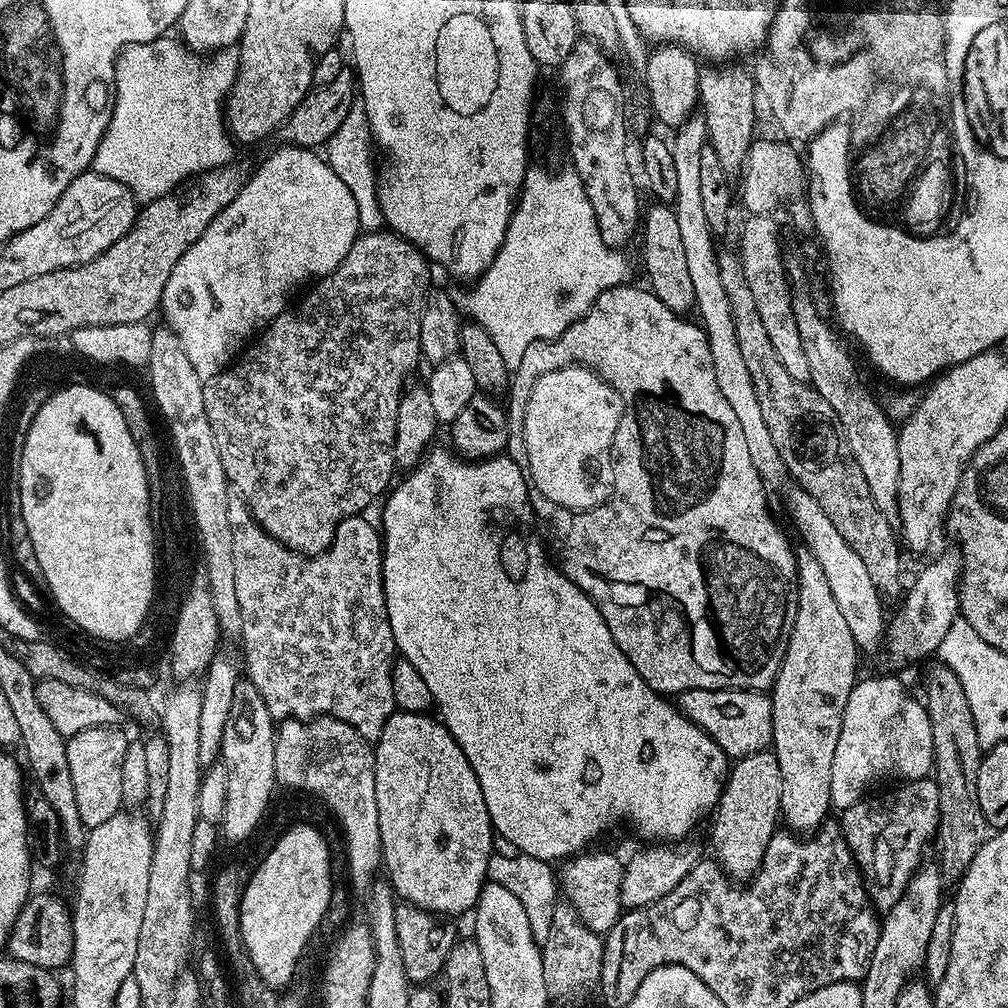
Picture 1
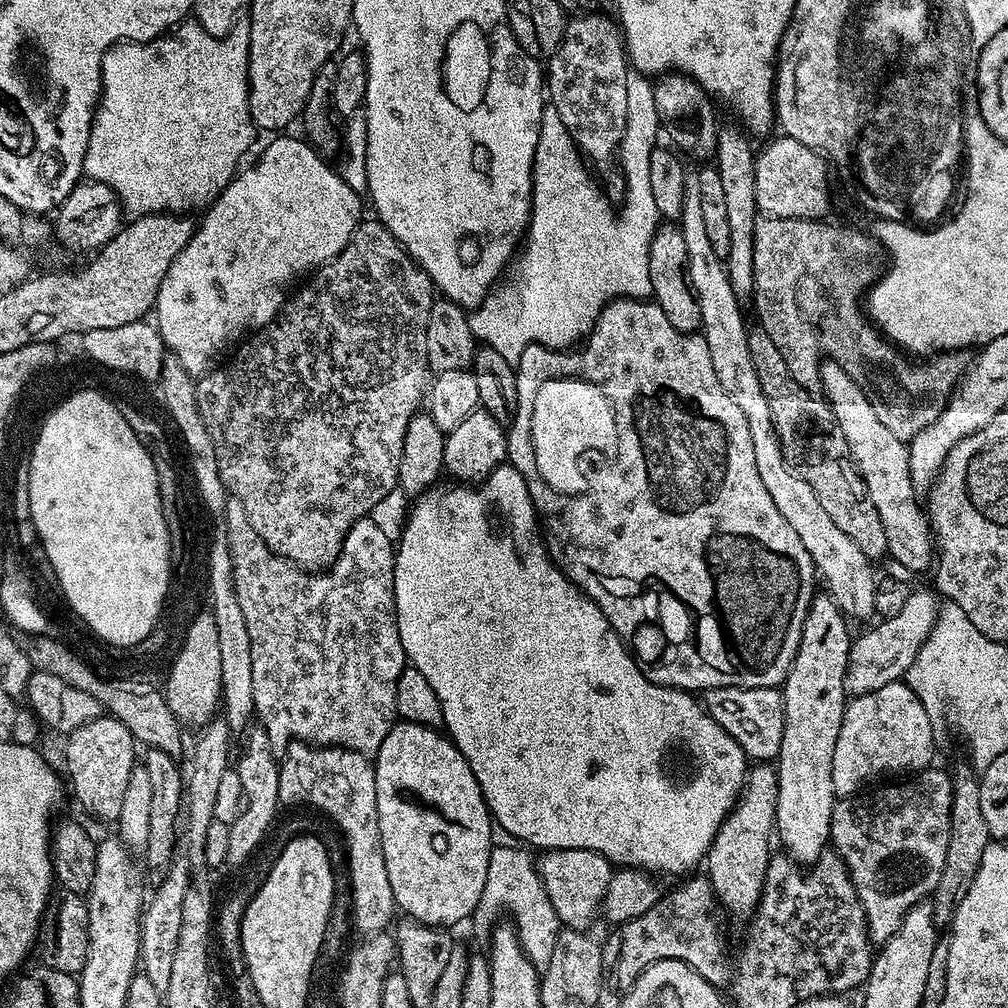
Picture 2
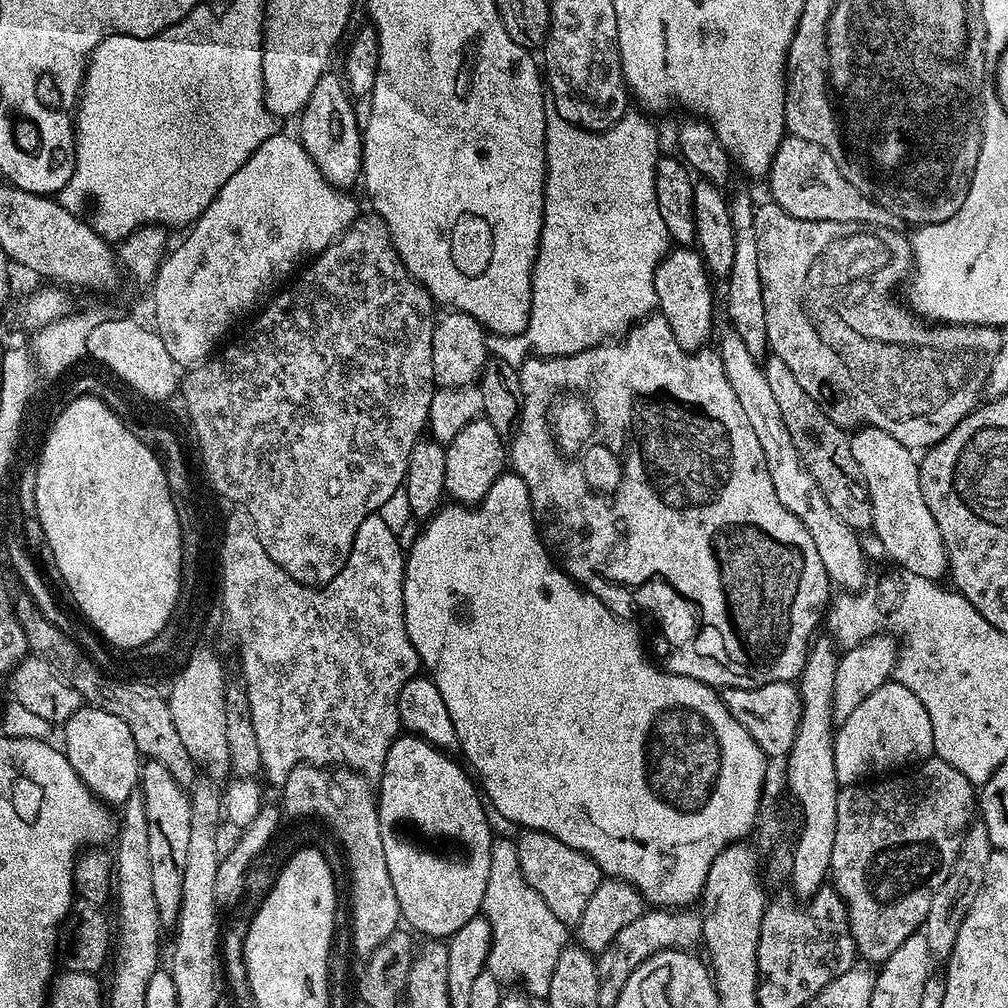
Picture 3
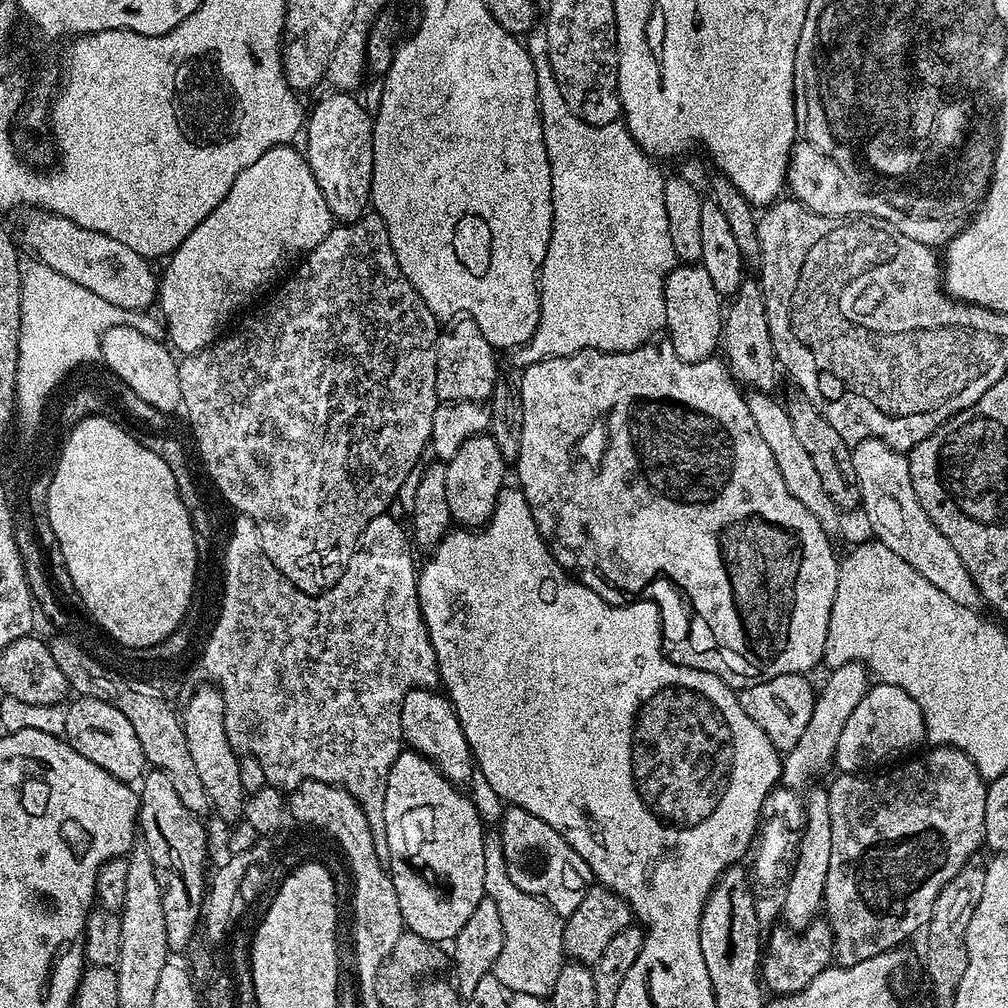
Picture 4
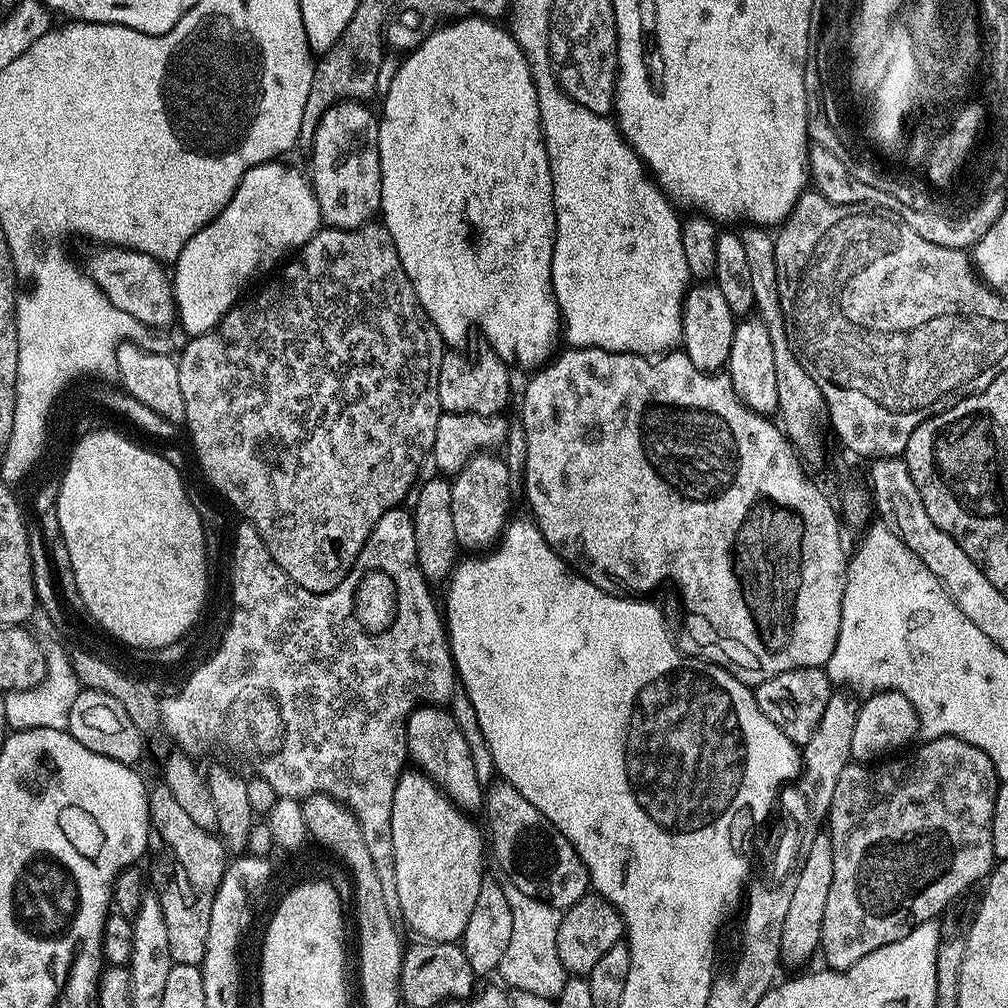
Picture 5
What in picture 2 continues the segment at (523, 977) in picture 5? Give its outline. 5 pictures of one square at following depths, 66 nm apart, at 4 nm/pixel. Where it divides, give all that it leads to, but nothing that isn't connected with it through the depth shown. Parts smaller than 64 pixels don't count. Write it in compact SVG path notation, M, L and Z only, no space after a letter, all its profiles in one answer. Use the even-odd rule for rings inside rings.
M498 844L493 847L490 862L487 863L486 884L470 920L478 930L484 929L487 925L486 930L500 918L498 916L502 910L510 910L524 953L537 969L542 970L550 962L562 925L540 878L535 859L533 856L531 858L525 847L509 845Z

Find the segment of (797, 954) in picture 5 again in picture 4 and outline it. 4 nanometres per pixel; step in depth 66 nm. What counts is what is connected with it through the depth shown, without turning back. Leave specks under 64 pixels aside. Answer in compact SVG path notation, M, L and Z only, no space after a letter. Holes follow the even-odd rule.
M821 786L806 796L807 820L800 833L800 849L798 862L794 866L794 874L790 874L790 886L786 886L786 906L783 923L796 932L803 932L821 915L824 907L824 891L826 890L826 873L830 870L830 802L827 787Z

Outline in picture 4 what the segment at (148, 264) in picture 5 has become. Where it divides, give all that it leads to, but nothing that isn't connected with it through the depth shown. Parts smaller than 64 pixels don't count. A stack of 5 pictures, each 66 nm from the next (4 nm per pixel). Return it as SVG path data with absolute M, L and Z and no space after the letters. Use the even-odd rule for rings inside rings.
M43 210L29 212L32 213L20 224L18 244L25 253L28 251L32 258L35 258L39 263L45 264L50 270L58 270L58 274L70 278L70 282L78 282L78 286L90 290L90 294L98 294L98 298L102 298L119 308L148 310L151 309L148 308L151 304L153 307L157 303L157 273L152 273L152 268L148 265L151 263L134 250L130 250L130 246L126 246L126 242L118 242L118 238L110 238L105 232L86 230L82 226L70 222L70 218L53 216L52 213Z

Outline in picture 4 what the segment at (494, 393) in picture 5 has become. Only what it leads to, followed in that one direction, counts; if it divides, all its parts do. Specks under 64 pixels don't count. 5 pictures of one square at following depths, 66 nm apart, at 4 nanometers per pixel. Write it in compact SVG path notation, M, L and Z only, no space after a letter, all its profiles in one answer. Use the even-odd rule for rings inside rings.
M470 318L449 323L436 337L436 398L440 402L487 401L498 379L497 349ZM457 323L457 324L456 324ZM449 327L449 328L448 328Z

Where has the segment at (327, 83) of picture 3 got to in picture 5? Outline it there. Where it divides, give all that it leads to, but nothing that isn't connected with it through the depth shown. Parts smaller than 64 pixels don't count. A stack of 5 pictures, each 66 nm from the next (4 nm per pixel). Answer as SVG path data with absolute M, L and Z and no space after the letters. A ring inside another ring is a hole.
M352 98L332 104L322 114L310 141L310 183L323 223L333 228L360 228L380 211L380 121L364 104Z

